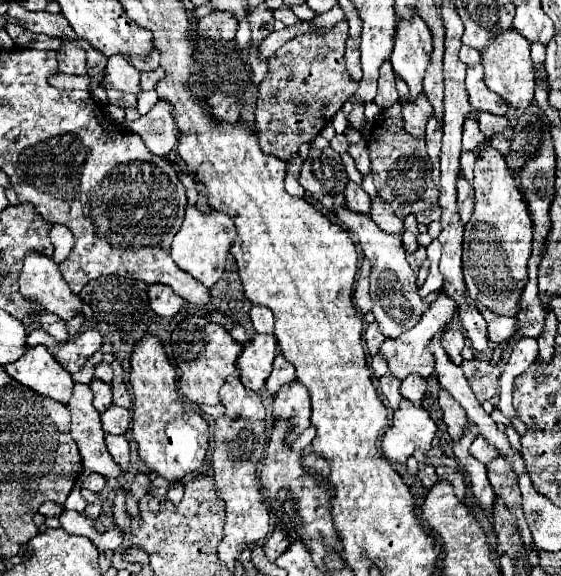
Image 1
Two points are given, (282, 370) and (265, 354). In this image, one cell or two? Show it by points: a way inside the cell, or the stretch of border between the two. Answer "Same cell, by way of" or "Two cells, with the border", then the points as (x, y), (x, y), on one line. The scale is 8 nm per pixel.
Two cells, with the border (264, 389), (265, 382), (271, 375), (273, 362), (279, 352)

